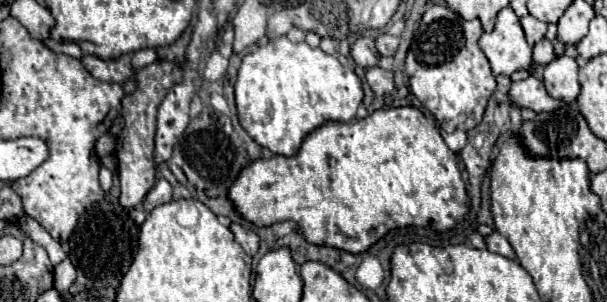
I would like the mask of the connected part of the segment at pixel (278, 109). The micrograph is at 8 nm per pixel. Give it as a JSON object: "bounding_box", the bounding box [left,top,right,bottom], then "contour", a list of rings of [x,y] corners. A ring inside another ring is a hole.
{"bounding_box":[234,36,364,156],"contour":[[[286,36],[246,54],[234,88],[242,128],[254,142],[278,156],[294,156],[306,134],[324,122],[354,120],[364,100],[362,82],[352,66],[340,64],[336,56],[310,48],[306,42],[292,44]]]}

